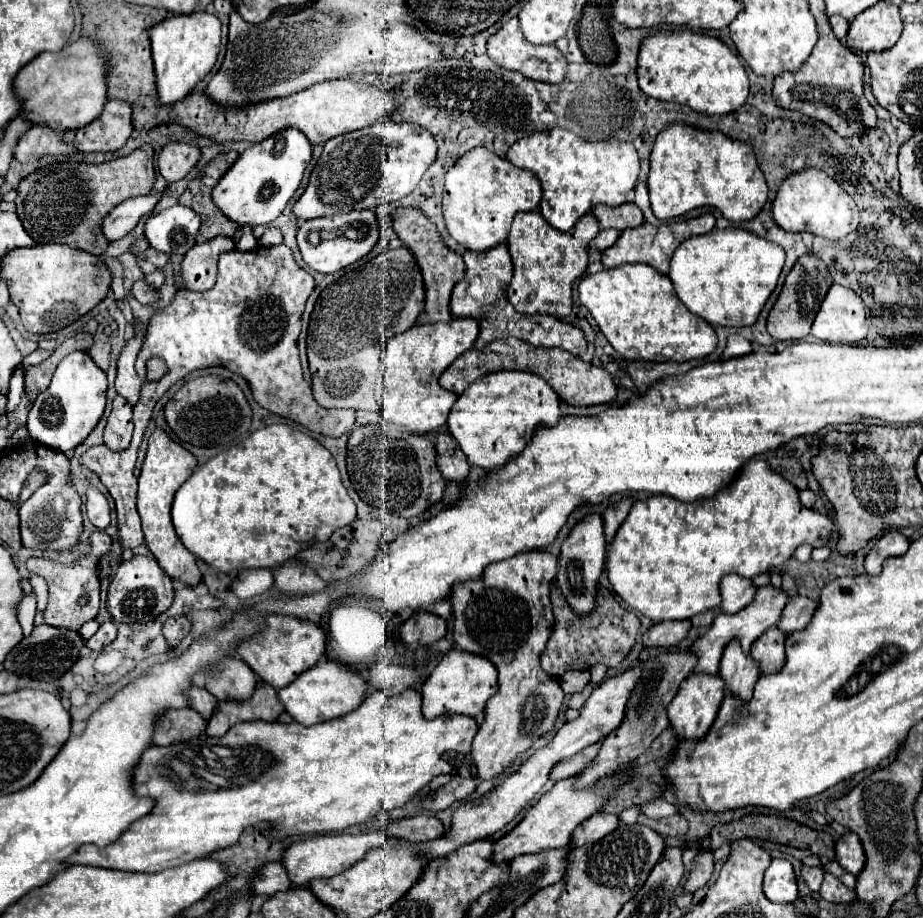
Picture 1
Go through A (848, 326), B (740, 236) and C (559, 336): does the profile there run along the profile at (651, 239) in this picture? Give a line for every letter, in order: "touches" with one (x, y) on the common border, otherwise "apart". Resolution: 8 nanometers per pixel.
A: apart
B: touches (670, 259)
C: apart

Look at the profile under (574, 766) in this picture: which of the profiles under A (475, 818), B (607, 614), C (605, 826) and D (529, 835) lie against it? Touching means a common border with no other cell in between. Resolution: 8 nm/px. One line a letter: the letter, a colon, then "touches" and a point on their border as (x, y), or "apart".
A: touches (571, 756)
B: apart
C: apart
D: touches (564, 778)

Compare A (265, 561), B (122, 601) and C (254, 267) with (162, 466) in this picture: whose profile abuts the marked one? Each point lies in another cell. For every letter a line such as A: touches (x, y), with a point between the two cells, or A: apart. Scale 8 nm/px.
A: touches (171, 516)
B: touches (163, 570)
C: touches (137, 510)

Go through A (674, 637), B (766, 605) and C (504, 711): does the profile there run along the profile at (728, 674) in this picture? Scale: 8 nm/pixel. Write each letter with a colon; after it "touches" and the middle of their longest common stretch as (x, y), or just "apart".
A: apart
B: touches (726, 645)
C: apart

